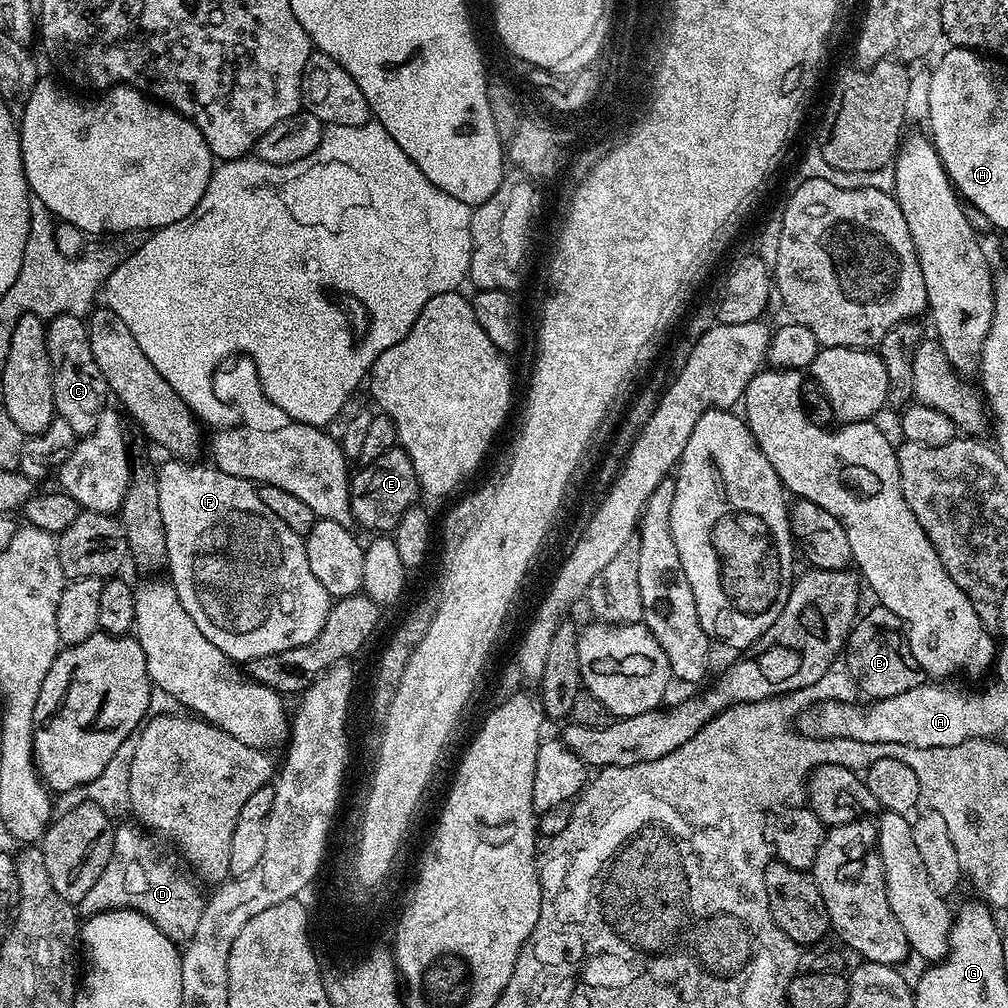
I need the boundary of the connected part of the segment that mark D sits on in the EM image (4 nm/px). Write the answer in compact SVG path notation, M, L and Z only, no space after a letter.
M131 823L121 828L119 825L113 831L110 862L106 862L106 870L98 874L98 882L94 882L86 898L82 898L78 906L79 915L87 918L109 912L112 908L132 908L150 918L150 922L154 922L154 926L158 926L170 942L178 946L186 945L190 938L194 938L194 930L198 930L206 903L205 893L200 893L201 885L195 879L187 880L170 861L156 856L153 837L139 823Z

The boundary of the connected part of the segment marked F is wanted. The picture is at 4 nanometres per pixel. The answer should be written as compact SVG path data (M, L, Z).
M168 458L165 461L164 465L159 465L156 485L158 486L158 510L162 510L162 526L166 530L166 554L168 555L166 572L169 572L167 575L170 577L172 588L178 594L178 602L182 602L186 614L190 614L194 626L198 626L198 630L202 630L202 634L206 634L206 638L210 638L210 642L214 642L214 646L218 646L218 650L222 650L222 654L226 654L233 662L239 662L239 660L249 662L262 658L264 655L278 654L279 651L290 650L291 647L302 646L313 640L326 622L330 597L327 590L318 582L318 578L314 578L314 574L310 571L310 564L306 562L304 537L294 534L294 530L290 530L290 526L286 526L282 518L270 514L270 510L262 506L259 491L249 481L238 478L234 474L226 474L207 463L204 465L200 464L201 462L185 462L175 458Z

